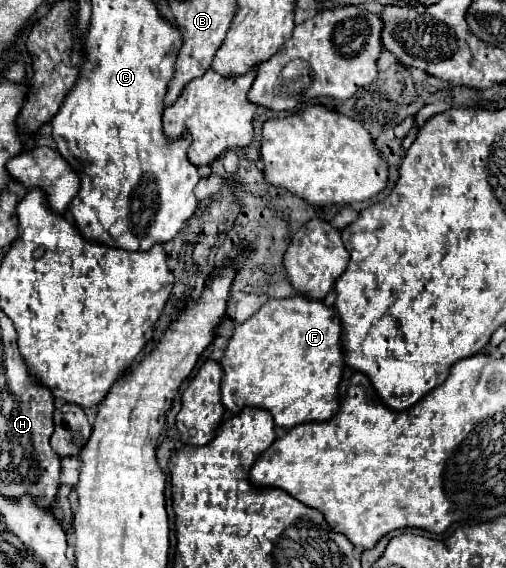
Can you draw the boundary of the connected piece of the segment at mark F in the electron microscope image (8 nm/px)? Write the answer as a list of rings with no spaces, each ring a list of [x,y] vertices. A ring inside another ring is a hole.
[[[291,296],[291,298],[281,298],[281,300],[267,300],[249,320],[245,320],[243,324],[239,324],[225,348],[223,358],[219,360],[221,370],[223,370],[223,378],[221,378],[221,402],[225,406],[225,410],[229,410],[231,414],[239,414],[245,406],[249,408],[261,408],[271,412],[275,426],[279,428],[293,428],[305,422],[325,422],[333,416],[333,412],[337,412],[337,388],[341,382],[341,374],[343,374],[343,350],[341,350],[341,320],[337,316],[337,312],[333,308],[327,308],[323,302],[321,304],[309,304],[309,300],[301,300],[301,296]]]

